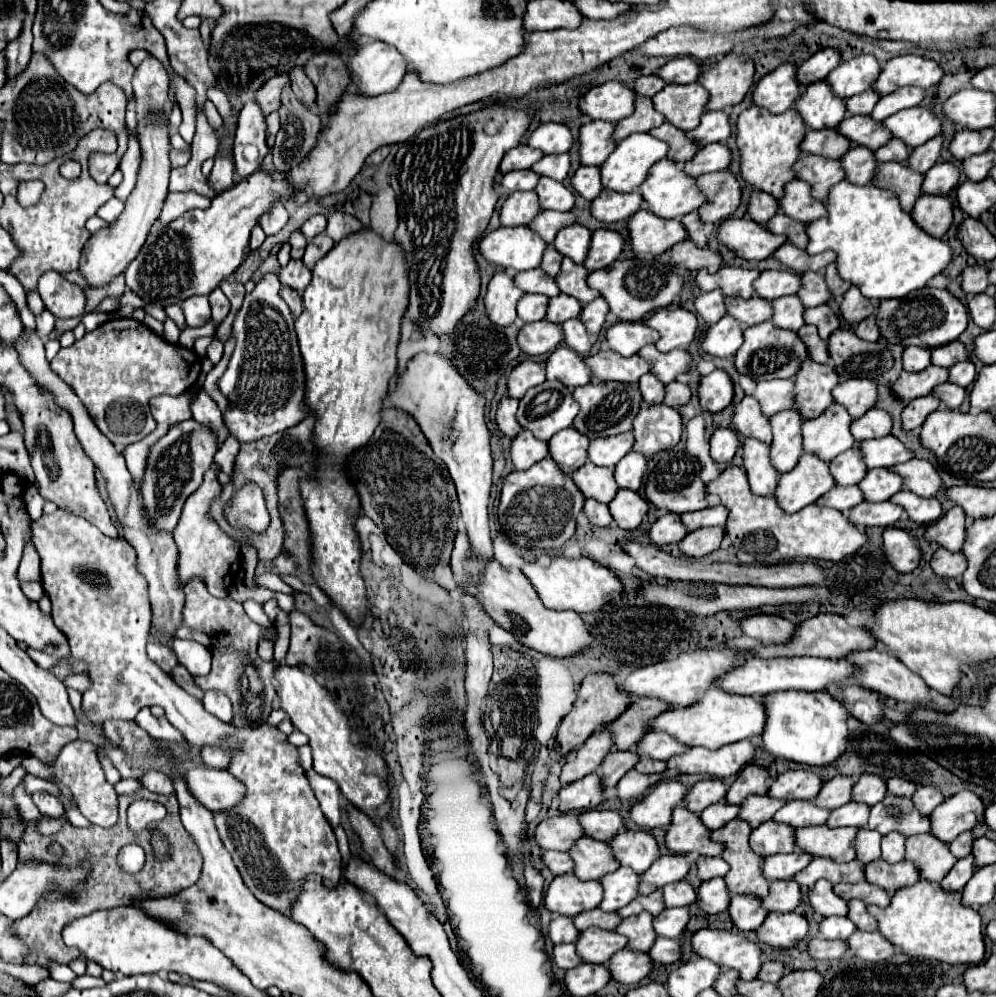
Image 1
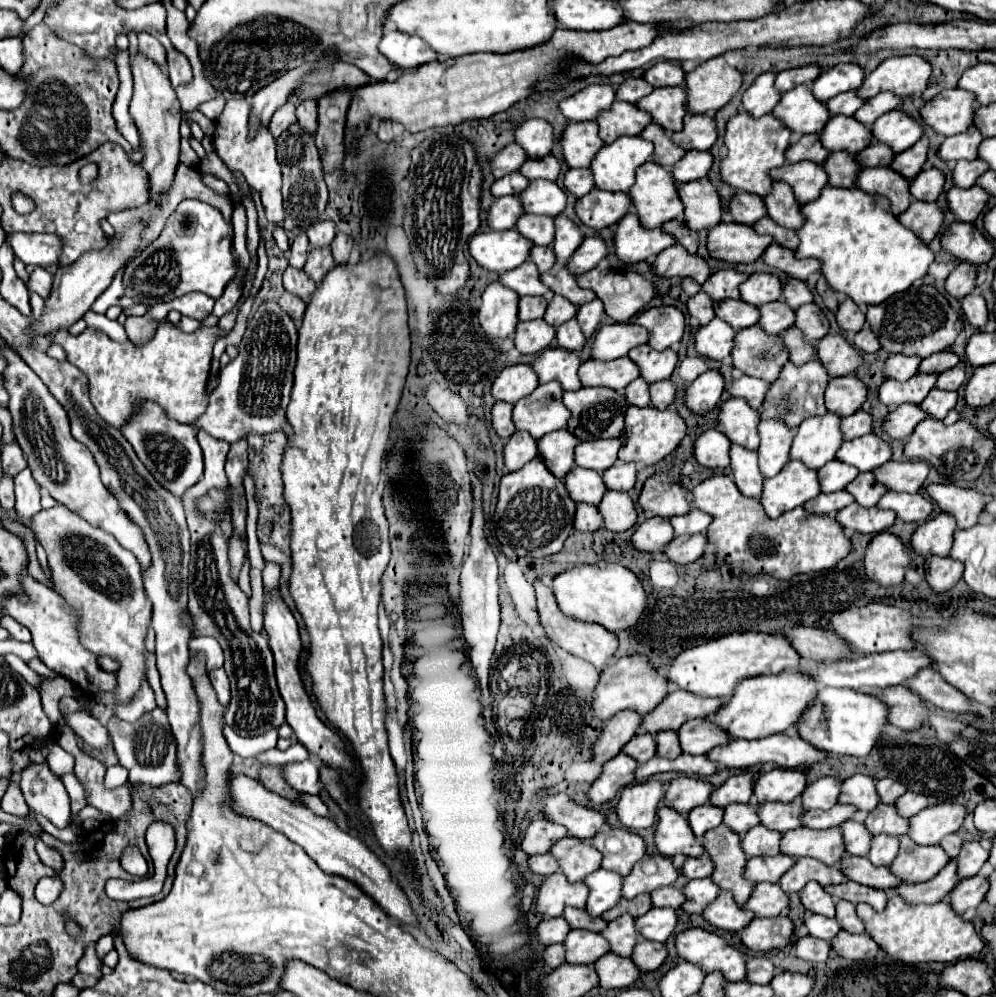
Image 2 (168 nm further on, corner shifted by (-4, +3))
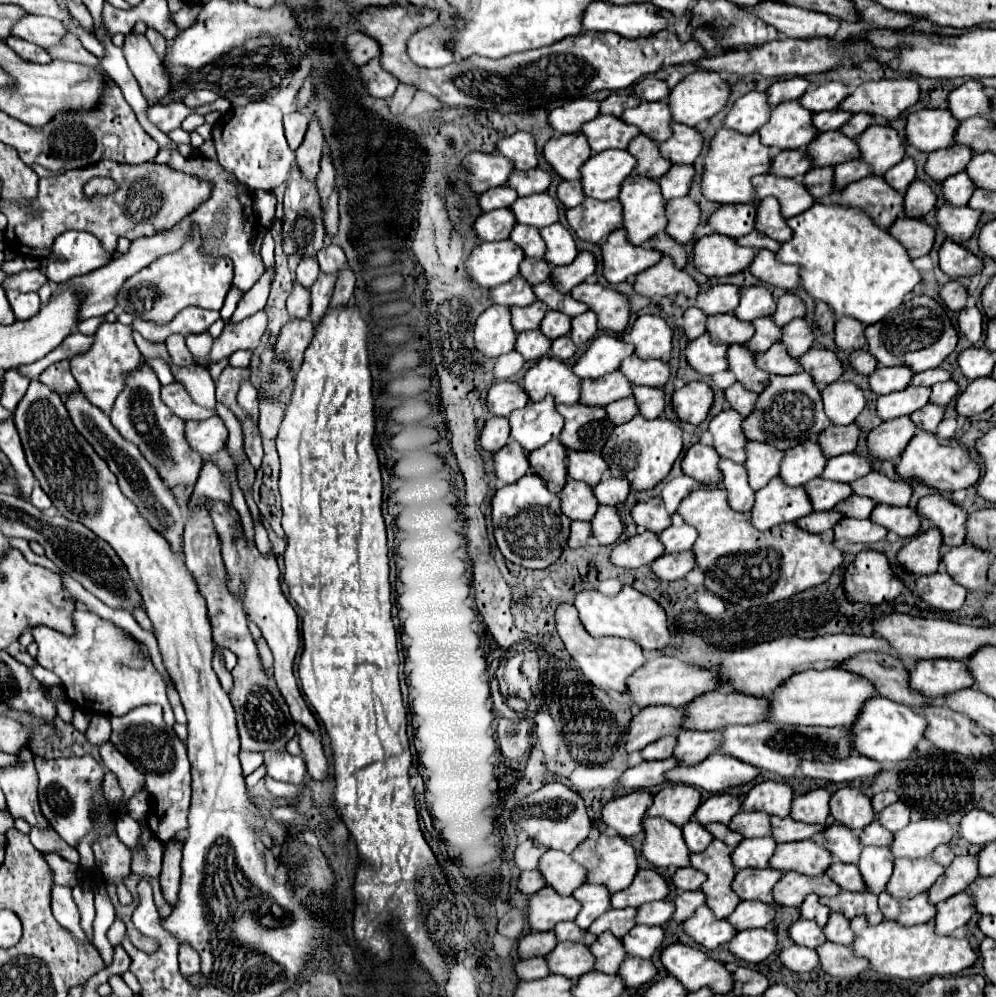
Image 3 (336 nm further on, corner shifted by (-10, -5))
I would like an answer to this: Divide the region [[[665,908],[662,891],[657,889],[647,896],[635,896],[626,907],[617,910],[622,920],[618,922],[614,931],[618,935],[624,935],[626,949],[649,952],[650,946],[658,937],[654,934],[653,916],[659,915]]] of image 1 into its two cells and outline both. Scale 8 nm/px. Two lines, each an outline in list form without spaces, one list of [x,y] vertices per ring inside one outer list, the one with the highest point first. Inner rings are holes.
[[[657,889],[647,896],[635,896],[631,903],[622,909],[618,909],[617,913],[622,918],[639,915],[641,912],[646,912],[654,916],[659,915],[665,908],[665,904],[662,902],[662,891]]]
[[[646,912],[622,918],[614,928],[615,933],[624,935],[626,949],[648,953],[658,935],[654,934],[653,916]]]

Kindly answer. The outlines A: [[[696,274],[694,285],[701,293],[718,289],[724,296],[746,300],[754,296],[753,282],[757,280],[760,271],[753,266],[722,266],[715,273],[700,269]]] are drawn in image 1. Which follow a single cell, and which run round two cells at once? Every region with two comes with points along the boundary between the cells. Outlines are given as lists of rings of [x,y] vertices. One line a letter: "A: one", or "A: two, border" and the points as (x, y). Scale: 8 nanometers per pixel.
A: one

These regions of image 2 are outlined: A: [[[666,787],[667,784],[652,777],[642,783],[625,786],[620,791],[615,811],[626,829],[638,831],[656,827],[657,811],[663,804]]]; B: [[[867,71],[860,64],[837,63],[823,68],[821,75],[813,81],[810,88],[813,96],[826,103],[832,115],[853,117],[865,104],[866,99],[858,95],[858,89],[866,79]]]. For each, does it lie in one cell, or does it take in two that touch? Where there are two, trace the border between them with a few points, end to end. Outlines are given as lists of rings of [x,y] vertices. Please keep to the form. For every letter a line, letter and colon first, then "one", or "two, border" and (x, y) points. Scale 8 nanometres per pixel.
A: one
B: two, border (857, 89), (838, 93), (825, 102)

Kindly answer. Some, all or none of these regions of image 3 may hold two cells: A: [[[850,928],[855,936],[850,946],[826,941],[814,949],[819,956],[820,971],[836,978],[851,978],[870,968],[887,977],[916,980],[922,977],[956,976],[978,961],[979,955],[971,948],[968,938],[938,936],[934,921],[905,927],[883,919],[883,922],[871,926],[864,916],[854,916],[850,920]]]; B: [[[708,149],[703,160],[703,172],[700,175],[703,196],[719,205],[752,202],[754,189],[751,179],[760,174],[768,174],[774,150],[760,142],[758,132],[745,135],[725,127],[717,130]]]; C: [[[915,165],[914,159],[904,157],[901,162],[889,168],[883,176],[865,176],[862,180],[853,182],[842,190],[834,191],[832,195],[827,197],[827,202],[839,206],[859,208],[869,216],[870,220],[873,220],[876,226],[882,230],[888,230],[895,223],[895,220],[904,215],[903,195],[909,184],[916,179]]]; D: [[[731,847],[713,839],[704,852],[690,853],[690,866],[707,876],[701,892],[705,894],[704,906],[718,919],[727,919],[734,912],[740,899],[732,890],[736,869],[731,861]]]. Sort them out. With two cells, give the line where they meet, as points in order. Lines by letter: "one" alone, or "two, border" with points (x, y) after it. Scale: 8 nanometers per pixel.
A: two, border (850, 946), (854, 955), (863, 957), (868, 961), (869, 967)
B: one
C: two, border (883, 176), (892, 187), (902, 195)
D: one

